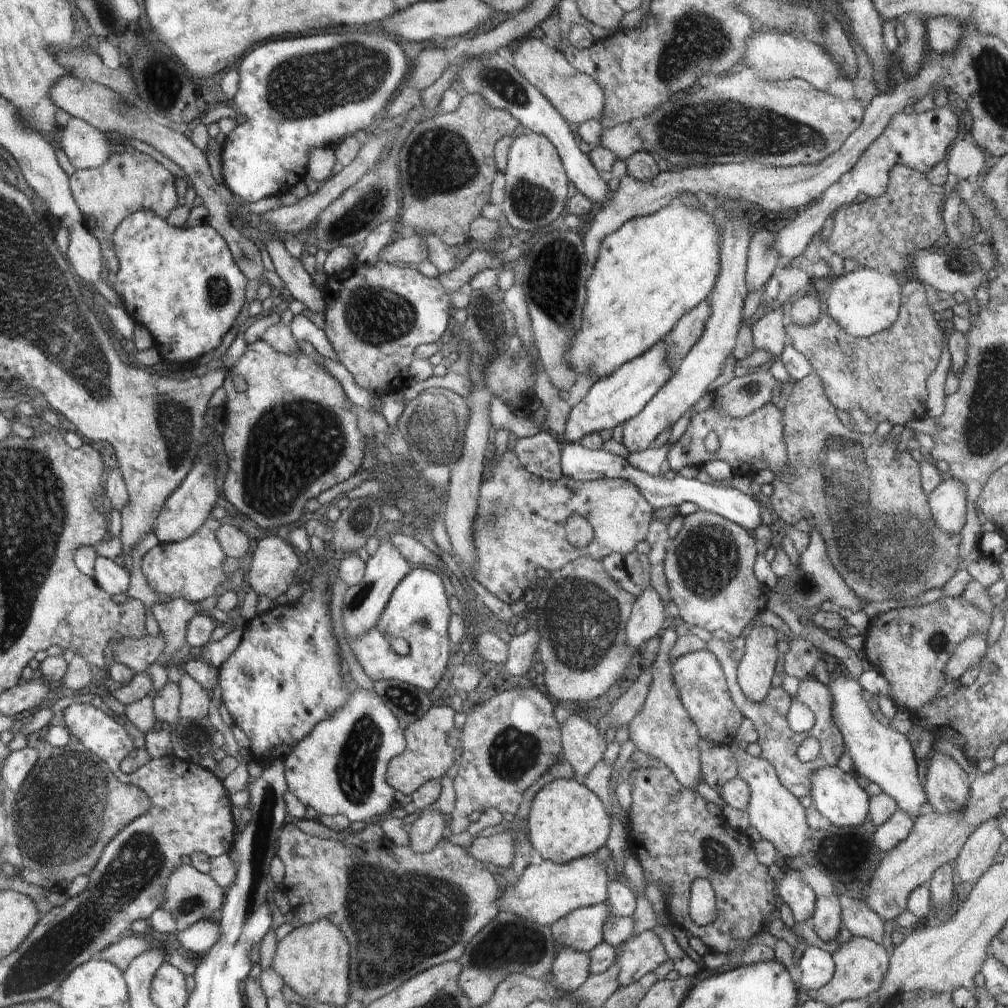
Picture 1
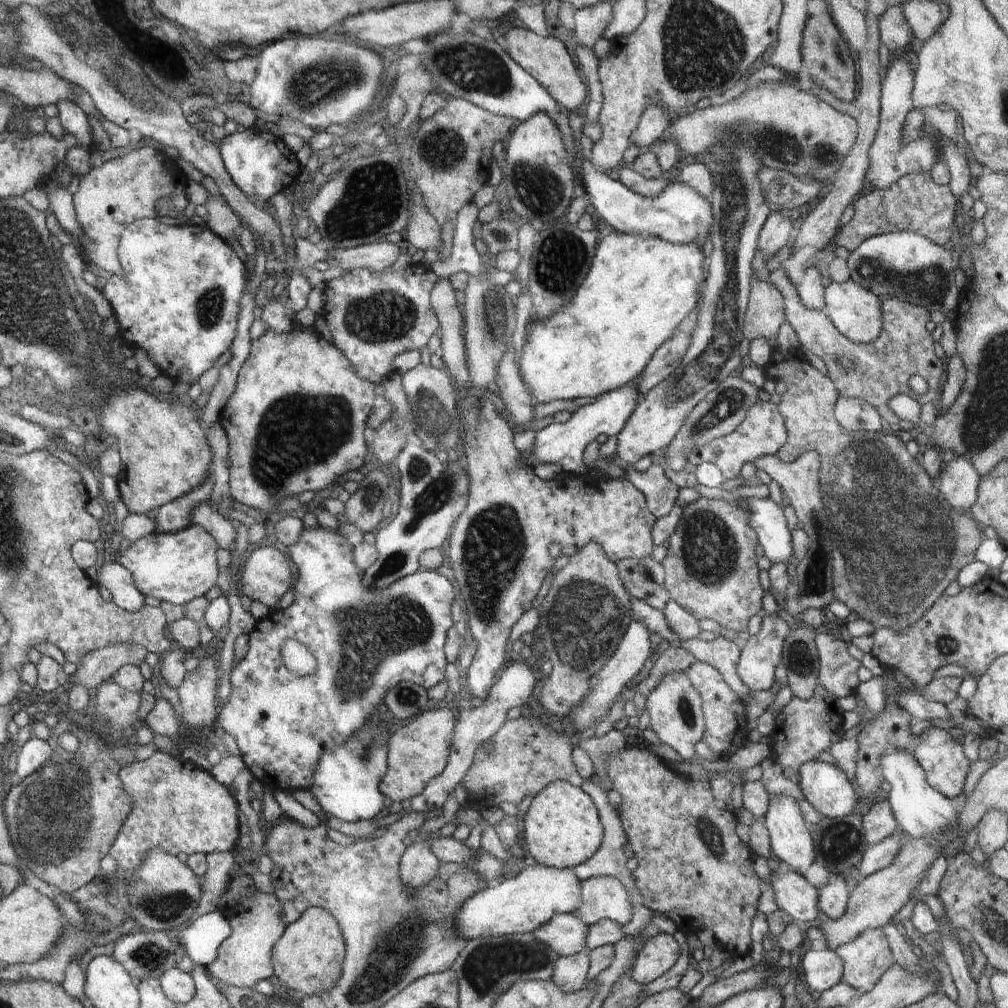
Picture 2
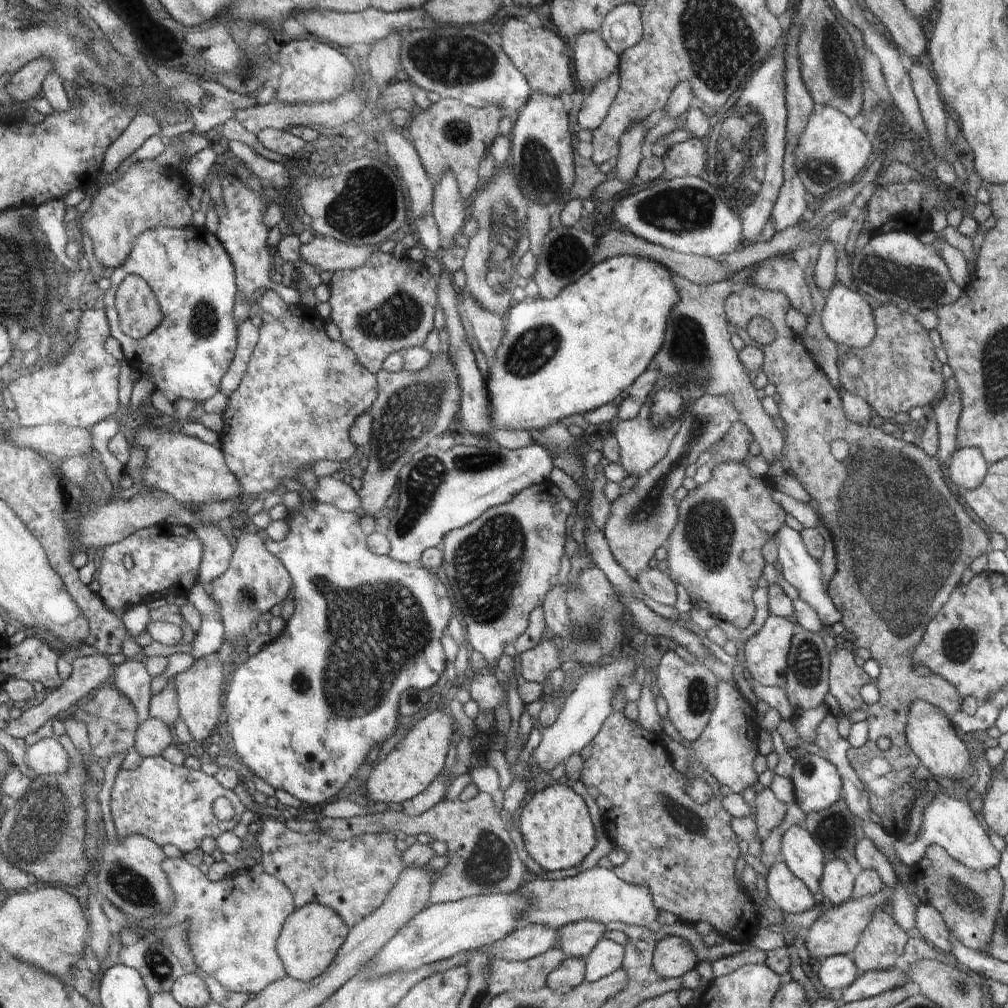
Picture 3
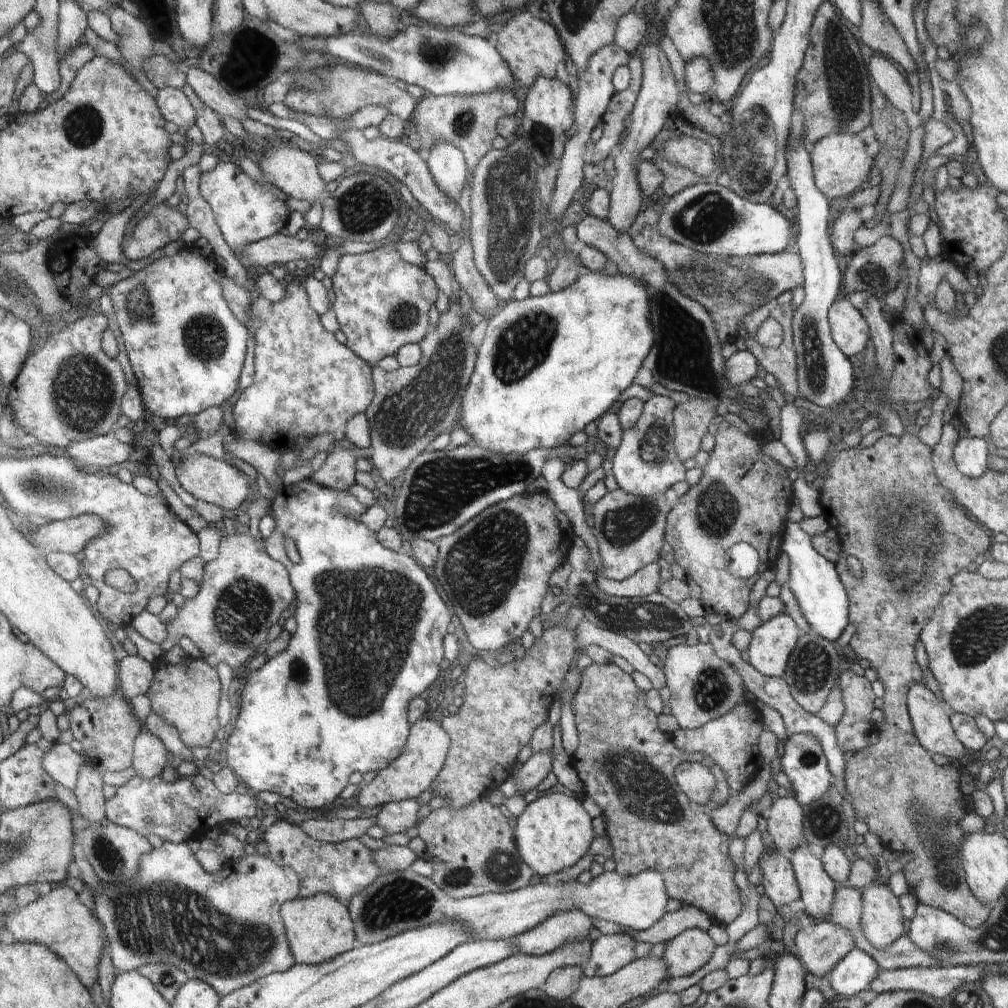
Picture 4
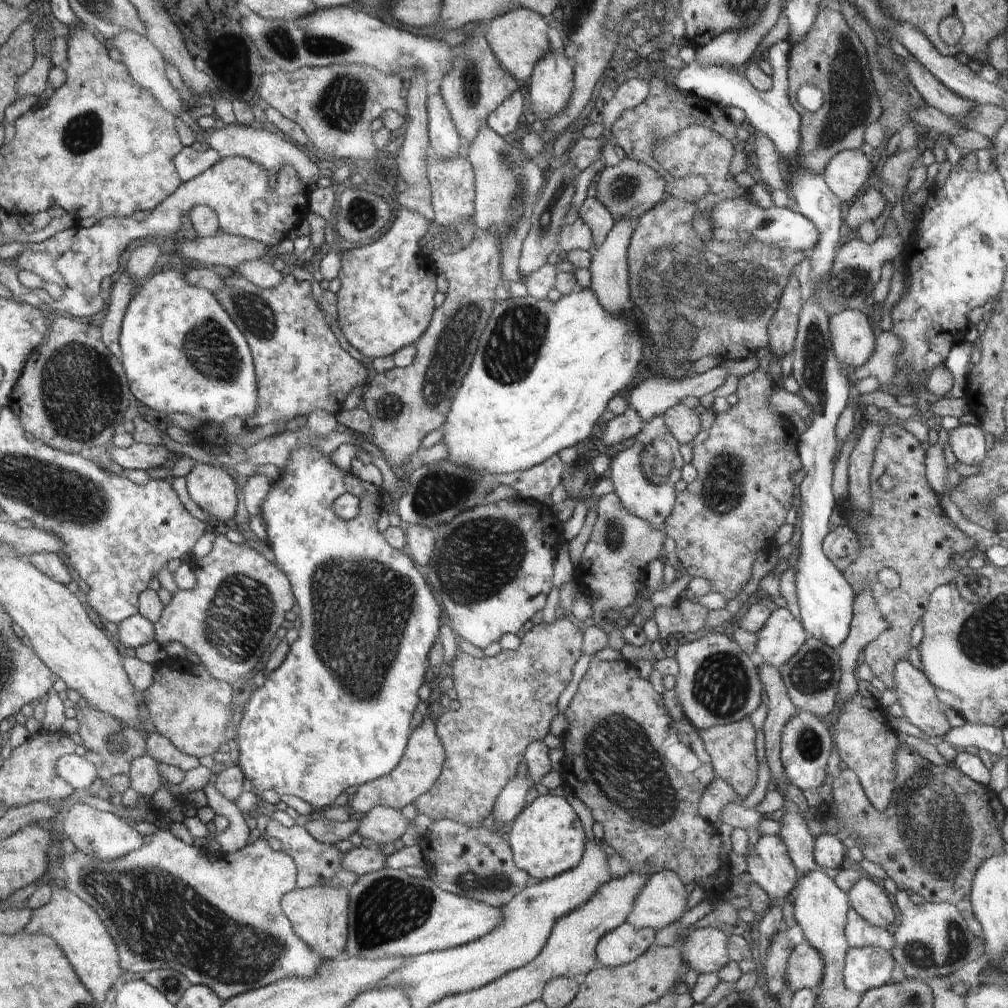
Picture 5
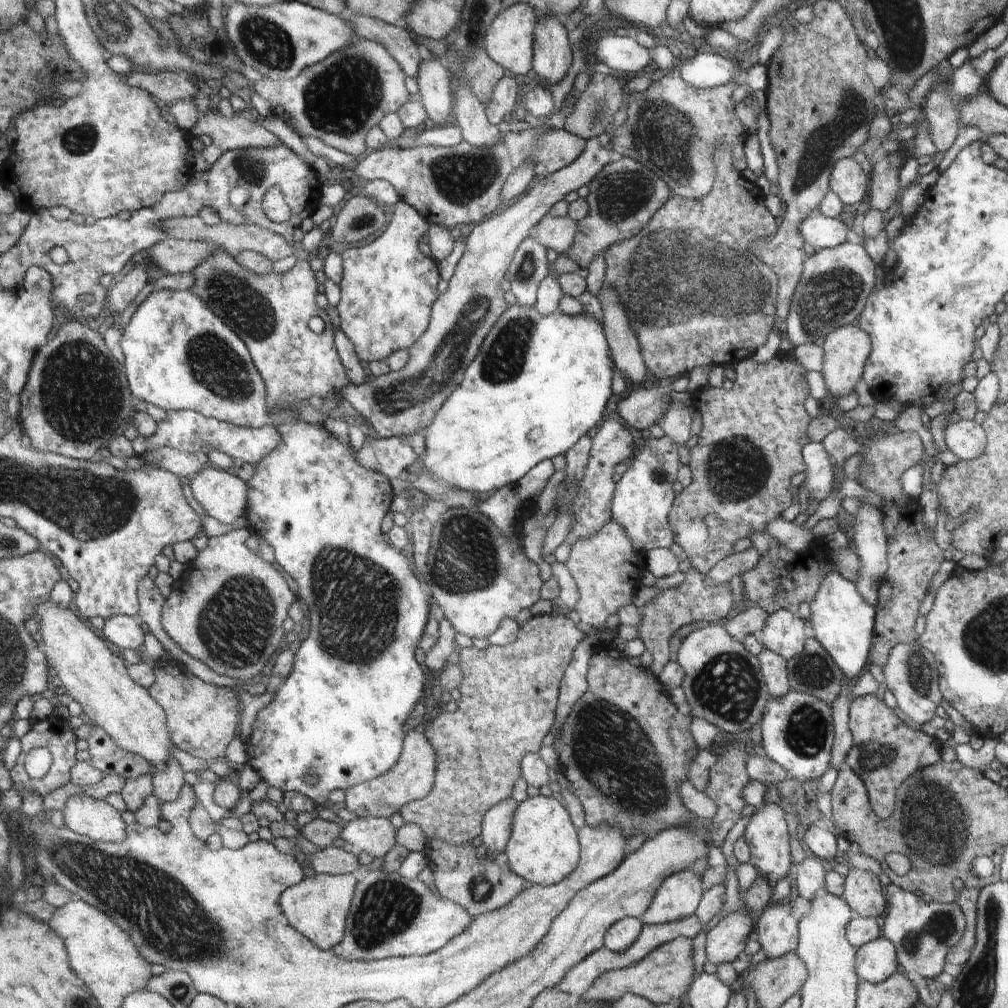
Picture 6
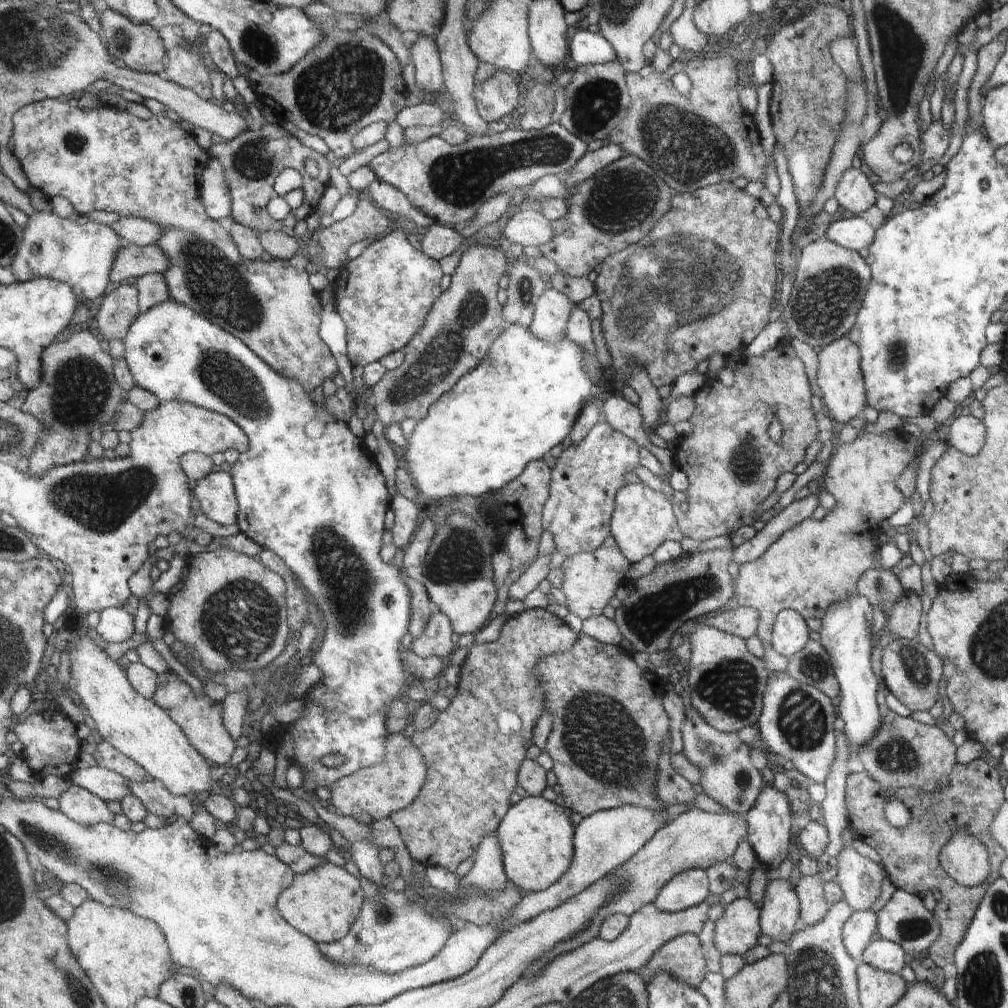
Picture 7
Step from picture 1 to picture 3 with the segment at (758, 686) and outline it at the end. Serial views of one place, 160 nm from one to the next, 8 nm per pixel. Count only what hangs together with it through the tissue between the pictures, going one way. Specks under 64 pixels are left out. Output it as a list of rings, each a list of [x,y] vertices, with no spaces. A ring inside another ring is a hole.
[[[772,614],[768,616],[760,631],[746,641],[744,648],[746,667],[750,676],[754,681],[759,682],[760,686],[773,689],[786,685],[787,655],[796,629],[797,626],[792,619]]]

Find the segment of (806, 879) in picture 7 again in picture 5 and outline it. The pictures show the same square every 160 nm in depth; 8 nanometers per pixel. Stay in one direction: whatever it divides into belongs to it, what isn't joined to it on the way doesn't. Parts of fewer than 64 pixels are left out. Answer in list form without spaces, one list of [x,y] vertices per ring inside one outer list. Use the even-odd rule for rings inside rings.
[[[802,812],[784,814],[779,820],[780,838],[786,844],[788,855],[799,877],[820,867],[814,860],[815,839],[810,835]]]

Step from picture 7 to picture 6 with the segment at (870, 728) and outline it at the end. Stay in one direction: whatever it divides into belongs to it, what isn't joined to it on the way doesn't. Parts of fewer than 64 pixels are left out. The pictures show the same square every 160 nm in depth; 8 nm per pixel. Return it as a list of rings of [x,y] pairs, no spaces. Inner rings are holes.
[[[839,572],[828,573],[822,581],[814,600],[809,604],[811,610],[812,637],[837,662],[849,685],[856,682],[868,666],[870,649],[875,635],[876,611],[858,592],[856,584],[846,580]]]

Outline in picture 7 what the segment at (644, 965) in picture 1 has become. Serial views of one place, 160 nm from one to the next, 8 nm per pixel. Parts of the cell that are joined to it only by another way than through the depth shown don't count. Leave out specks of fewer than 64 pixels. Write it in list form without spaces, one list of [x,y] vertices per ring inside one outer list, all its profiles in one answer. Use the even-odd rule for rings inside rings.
[[[739,896],[730,903],[721,917],[715,922],[715,948],[721,954],[735,954],[743,956],[752,946],[757,946],[758,937],[762,934],[759,925],[760,907],[754,904],[748,897]]]

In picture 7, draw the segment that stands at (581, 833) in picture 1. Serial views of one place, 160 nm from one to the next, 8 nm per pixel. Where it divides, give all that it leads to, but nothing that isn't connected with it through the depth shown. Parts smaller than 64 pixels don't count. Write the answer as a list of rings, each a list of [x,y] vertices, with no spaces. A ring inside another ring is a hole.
[[[524,796],[502,818],[497,839],[504,855],[504,869],[508,882],[519,889],[543,891],[564,876],[573,862],[574,828],[566,816],[565,808],[549,799]]]

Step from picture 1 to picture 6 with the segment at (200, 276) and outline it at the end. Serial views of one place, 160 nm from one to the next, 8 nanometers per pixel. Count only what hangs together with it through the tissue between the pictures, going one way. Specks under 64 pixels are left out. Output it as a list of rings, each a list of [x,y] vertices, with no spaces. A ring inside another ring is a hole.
[[[162,289],[152,292],[138,307],[130,323],[123,330],[120,344],[125,358],[123,365],[125,366],[126,378],[129,379],[130,390],[133,391],[134,396],[138,400],[144,400],[144,402],[163,408],[166,412],[191,410],[241,427],[252,427],[255,429],[274,427],[280,437],[278,446],[253,464],[254,474],[247,481],[249,485],[249,504],[248,509],[246,509],[246,518],[250,530],[264,538],[272,546],[276,564],[279,568],[285,570],[290,578],[298,584],[298,590],[300,590],[298,596],[303,603],[304,609],[308,610],[306,604],[310,606],[312,624],[310,624],[310,636],[304,638],[302,646],[297,643],[293,647],[295,658],[292,672],[283,683],[279,684],[270,704],[256,716],[250,740],[246,743],[247,761],[270,786],[276,786],[283,792],[287,790],[301,792],[304,796],[311,798],[317,807],[326,802],[328,794],[332,790],[338,790],[338,788],[346,790],[350,786],[388,772],[397,764],[398,757],[401,756],[401,748],[405,738],[405,733],[402,731],[404,721],[411,712],[421,708],[421,705],[418,704],[418,698],[420,698],[422,688],[424,688],[424,674],[422,674],[422,668],[416,664],[415,648],[418,646],[418,641],[424,632],[424,628],[426,628],[432,600],[430,594],[424,592],[423,586],[420,586],[420,582],[416,580],[408,560],[400,552],[396,552],[394,547],[388,546],[384,542],[384,538],[382,538],[380,524],[382,524],[382,518],[386,516],[386,512],[388,512],[388,508],[392,504],[392,485],[388,484],[386,476],[381,472],[375,473],[360,466],[358,462],[352,462],[352,450],[348,450],[346,445],[339,442],[338,438],[329,433],[327,429],[323,429],[323,426],[307,423],[299,419],[299,416],[301,416],[299,407],[273,409],[267,401],[265,382],[257,369],[257,365],[253,362],[252,355],[249,353],[249,347],[246,348],[246,344],[191,290],[169,291],[168,289]],[[310,772],[314,772],[318,778],[315,784],[308,784],[304,780],[304,776],[308,776]]]

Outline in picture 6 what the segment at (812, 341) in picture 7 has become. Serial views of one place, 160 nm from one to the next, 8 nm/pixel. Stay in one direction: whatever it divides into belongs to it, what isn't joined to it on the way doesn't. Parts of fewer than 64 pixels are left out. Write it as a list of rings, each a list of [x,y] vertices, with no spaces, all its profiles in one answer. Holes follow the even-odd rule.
[[[844,241],[834,248],[815,249],[814,254],[807,256],[783,326],[793,346],[810,343],[822,345],[825,336],[836,327],[840,328],[856,323],[863,311],[862,308],[866,304],[868,295],[875,288],[876,267],[877,265],[866,253],[863,245],[856,245],[849,241]]]

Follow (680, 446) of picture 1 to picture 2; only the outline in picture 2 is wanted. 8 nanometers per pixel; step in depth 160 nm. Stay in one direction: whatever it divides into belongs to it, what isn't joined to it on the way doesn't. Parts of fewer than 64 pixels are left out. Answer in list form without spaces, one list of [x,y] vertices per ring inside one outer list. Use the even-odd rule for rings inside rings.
[[[756,402],[747,412],[746,418],[739,429],[721,438],[714,438],[712,442],[704,446],[690,448],[690,454],[686,456],[689,464],[700,465],[702,462],[712,462],[718,466],[718,470],[724,474],[726,480],[734,479],[741,474],[741,469],[746,462],[753,462],[756,466],[756,458],[777,454],[786,444],[787,434],[785,423],[778,406],[769,402]]]

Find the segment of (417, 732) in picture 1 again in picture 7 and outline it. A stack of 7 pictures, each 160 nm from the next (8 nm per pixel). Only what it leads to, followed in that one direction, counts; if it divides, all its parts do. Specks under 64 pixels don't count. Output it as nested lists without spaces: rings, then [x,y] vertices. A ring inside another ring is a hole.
[[[390,733],[385,740],[385,757],[376,764],[355,770],[333,782],[329,786],[330,802],[343,815],[371,825],[412,804],[425,784],[426,775],[424,755],[413,746],[409,738],[400,733]]]

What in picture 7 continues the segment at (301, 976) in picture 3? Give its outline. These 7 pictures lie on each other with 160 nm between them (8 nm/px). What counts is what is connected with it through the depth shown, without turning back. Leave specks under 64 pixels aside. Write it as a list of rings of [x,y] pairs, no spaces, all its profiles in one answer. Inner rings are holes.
[[[324,861],[315,869],[296,875],[277,900],[282,918],[285,918],[290,926],[314,939],[315,943],[331,943],[344,938],[354,920],[358,918],[361,906],[360,882],[344,868],[330,864],[330,861]]]

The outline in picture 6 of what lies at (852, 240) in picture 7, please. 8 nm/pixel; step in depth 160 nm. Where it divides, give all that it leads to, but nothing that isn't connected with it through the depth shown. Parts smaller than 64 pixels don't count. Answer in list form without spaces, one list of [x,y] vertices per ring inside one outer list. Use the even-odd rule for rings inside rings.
[[[820,209],[810,213],[799,226],[803,242],[810,243],[815,249],[841,245],[846,241],[849,229],[844,222],[824,216]]]

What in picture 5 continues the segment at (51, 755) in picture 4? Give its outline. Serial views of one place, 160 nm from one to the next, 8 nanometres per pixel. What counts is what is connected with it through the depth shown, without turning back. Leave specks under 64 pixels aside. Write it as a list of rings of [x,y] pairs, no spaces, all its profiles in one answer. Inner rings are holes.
[[[76,753],[62,756],[55,768],[58,777],[66,780],[73,790],[91,790],[99,782],[97,768],[88,759]]]

